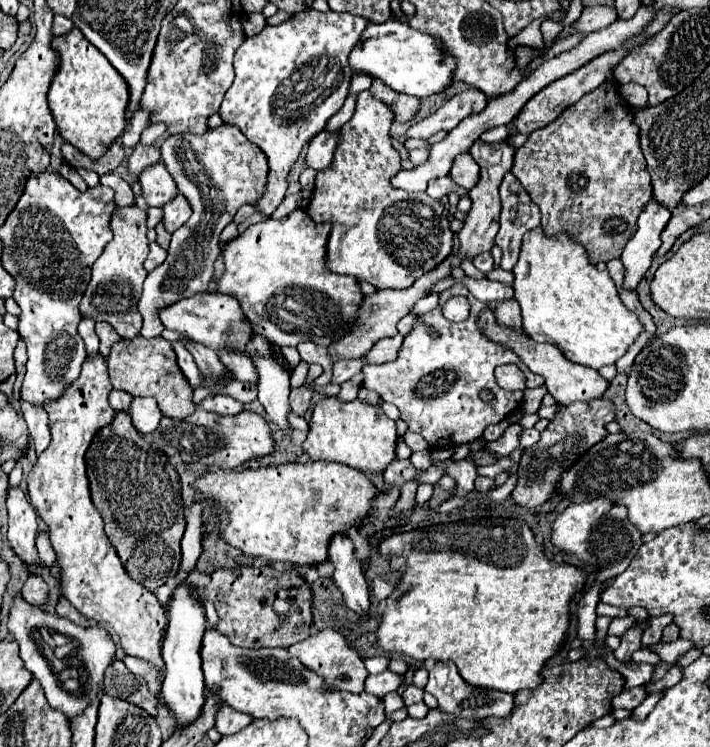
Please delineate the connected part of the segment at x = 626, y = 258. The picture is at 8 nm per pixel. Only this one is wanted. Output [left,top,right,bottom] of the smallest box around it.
[622,201,670,291]

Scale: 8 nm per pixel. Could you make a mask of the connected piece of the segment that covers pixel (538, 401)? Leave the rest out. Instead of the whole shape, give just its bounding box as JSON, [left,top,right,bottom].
[522,385,548,413]

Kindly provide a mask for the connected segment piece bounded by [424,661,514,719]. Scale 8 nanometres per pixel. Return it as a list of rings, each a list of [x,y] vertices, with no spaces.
[[[438,661],[434,665],[434,669],[430,671],[430,679],[424,687],[424,691],[432,693],[438,701],[438,707],[446,713],[452,713],[456,717],[464,717],[464,719],[482,719],[482,717],[504,717],[514,709],[514,697],[510,693],[504,691],[494,691],[494,689],[484,689],[484,687],[474,687],[468,685],[460,673],[458,667],[452,661]]]

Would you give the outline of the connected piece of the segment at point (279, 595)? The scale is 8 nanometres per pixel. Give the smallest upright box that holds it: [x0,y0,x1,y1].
[196,567,312,649]

